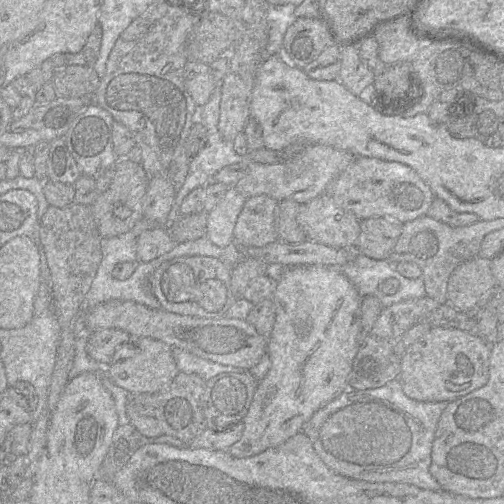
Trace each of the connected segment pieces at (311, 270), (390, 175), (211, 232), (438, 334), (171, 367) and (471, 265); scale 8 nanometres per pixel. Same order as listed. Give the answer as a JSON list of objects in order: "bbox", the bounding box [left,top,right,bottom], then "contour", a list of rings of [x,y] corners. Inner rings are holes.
[{"bbox":[228,265,361,458],"contour":[[[324,265],[285,267],[277,279],[277,287],[272,296],[276,309],[275,324],[268,337],[267,354],[271,360],[271,367],[267,375],[258,382],[252,403],[247,415],[242,420],[244,431],[240,440],[228,449],[228,452],[237,458],[246,458],[257,455],[266,449],[282,445],[291,437],[302,431],[303,426],[310,420],[313,414],[324,407],[330,401],[337,398],[348,389],[348,378],[352,370],[353,360],[361,344],[361,296],[353,283],[337,267]]]},{"bbox":[325,157,435,224],"contour":[[[356,157],[325,193],[359,220],[387,217],[401,224],[425,216],[435,198],[429,185],[409,166],[373,157]]]},{"bbox":[206,186,245,248],"contour":[[[235,186],[228,187],[223,199],[207,213],[206,236],[212,243],[225,248],[234,239],[234,228],[245,200]]]},{"bbox":[399,327,491,402],"contour":[[[431,327],[401,359],[399,381],[405,395],[420,402],[452,402],[484,386],[489,379],[491,345],[457,328]]]},{"bbox":[106,337,179,394],"contour":[[[150,337],[133,338],[129,344],[125,344],[132,350],[132,355],[121,358],[106,367],[109,379],[118,387],[130,394],[155,393],[169,385],[179,373],[172,354],[172,348],[166,343]]]},{"bbox":[447,256,495,312],"contour":[[[476,256],[458,265],[451,273],[447,284],[447,303],[467,312],[489,299],[495,289],[491,260]]]}]

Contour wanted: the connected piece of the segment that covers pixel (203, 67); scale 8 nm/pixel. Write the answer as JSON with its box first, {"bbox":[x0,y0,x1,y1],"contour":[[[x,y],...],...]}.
{"bbox":[184,61,218,106],"contour":[[[196,61],[186,63],[184,80],[186,89],[197,106],[204,106],[218,85],[209,65]]]}

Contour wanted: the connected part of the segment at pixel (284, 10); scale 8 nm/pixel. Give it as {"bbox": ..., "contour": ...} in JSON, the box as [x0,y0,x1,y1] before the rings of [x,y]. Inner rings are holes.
{"bbox":[265,5,297,58],"contour":[[[267,5],[265,20],[269,25],[268,43],[265,48],[265,58],[280,52],[287,28],[297,19],[292,5]]]}

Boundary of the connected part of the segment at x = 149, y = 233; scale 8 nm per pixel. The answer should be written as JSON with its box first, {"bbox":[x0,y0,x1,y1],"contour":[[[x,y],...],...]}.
{"bbox":[137,226,177,262],"contour":[[[153,226],[141,233],[137,240],[137,260],[150,262],[174,249],[177,244],[167,227]]]}

